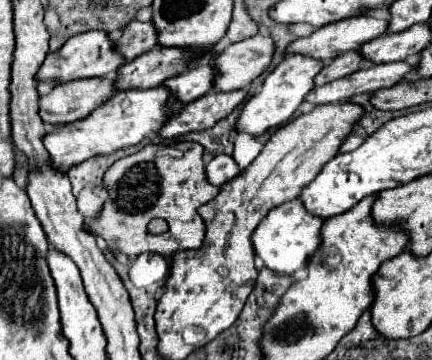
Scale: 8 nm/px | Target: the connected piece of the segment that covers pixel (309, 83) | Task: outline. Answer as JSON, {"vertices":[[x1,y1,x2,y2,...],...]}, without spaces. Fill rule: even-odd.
{"vertices":[[287,55,263,81,259,93,255,93,241,111,241,117,237,119,237,133,249,133,253,137,263,135,271,127,283,125,291,119,291,115,297,111,297,107,303,103,305,95,313,89,313,77,323,69,323,63,305,57,305,55]]}

